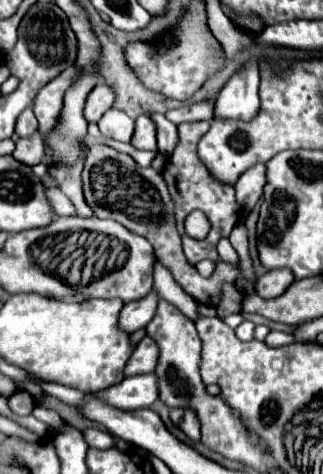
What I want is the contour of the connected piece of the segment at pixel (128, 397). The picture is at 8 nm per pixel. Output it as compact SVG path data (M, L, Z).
M141 374L141 376L129 376L121 384L111 386L107 390L95 392L99 398L109 402L111 406L117 406L121 410L137 410L147 408L159 398L157 388L157 376L155 374Z

